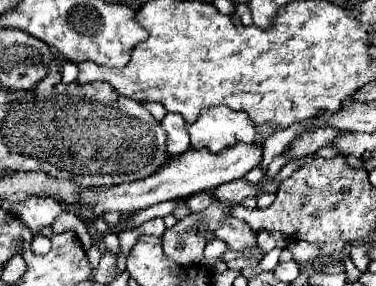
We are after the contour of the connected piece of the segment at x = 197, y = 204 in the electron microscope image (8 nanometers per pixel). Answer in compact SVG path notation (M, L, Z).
M201 192L201 194L193 194L189 200L185 200L185 204L191 212L199 212L199 210L205 210L213 200L215 196L211 192Z

